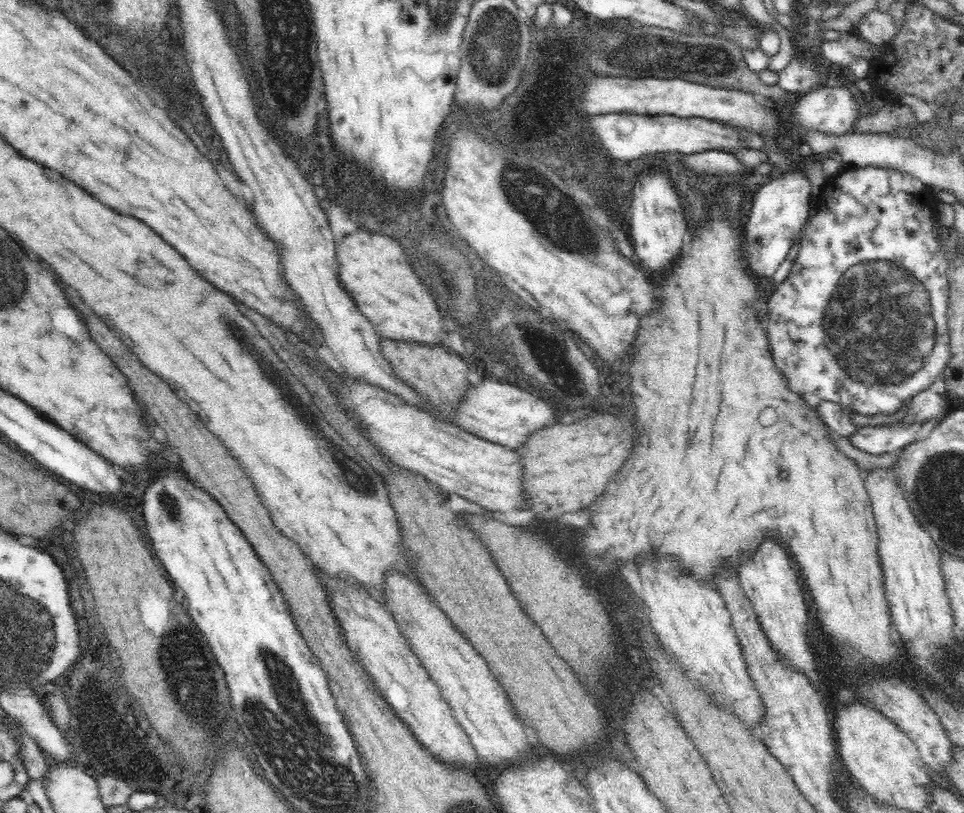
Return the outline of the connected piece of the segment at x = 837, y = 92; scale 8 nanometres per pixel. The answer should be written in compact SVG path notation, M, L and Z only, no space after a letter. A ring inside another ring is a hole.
M847 84L837 85L835 87L824 86L813 90L795 104L793 108L794 115L791 120L796 125L808 127L808 129L844 134L851 129L852 124L858 119L860 110L862 110L862 106L858 102L858 98L850 92Z

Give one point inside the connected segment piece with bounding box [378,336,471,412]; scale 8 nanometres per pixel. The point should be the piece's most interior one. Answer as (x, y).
(437, 372)

